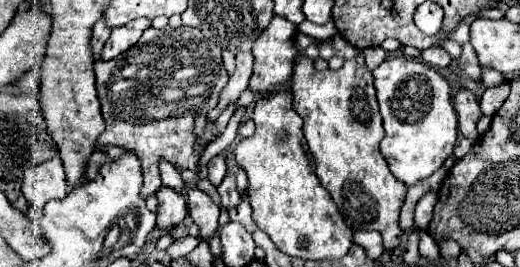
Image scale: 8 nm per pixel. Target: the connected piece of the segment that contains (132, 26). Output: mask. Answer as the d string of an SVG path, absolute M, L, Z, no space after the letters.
M137 18L125 26L113 28L109 40L105 42L105 48L103 48L101 60L117 58L117 56L123 54L125 50L129 50L129 48L141 38L143 30L147 30L149 26L151 26L151 20L149 20L149 18Z

